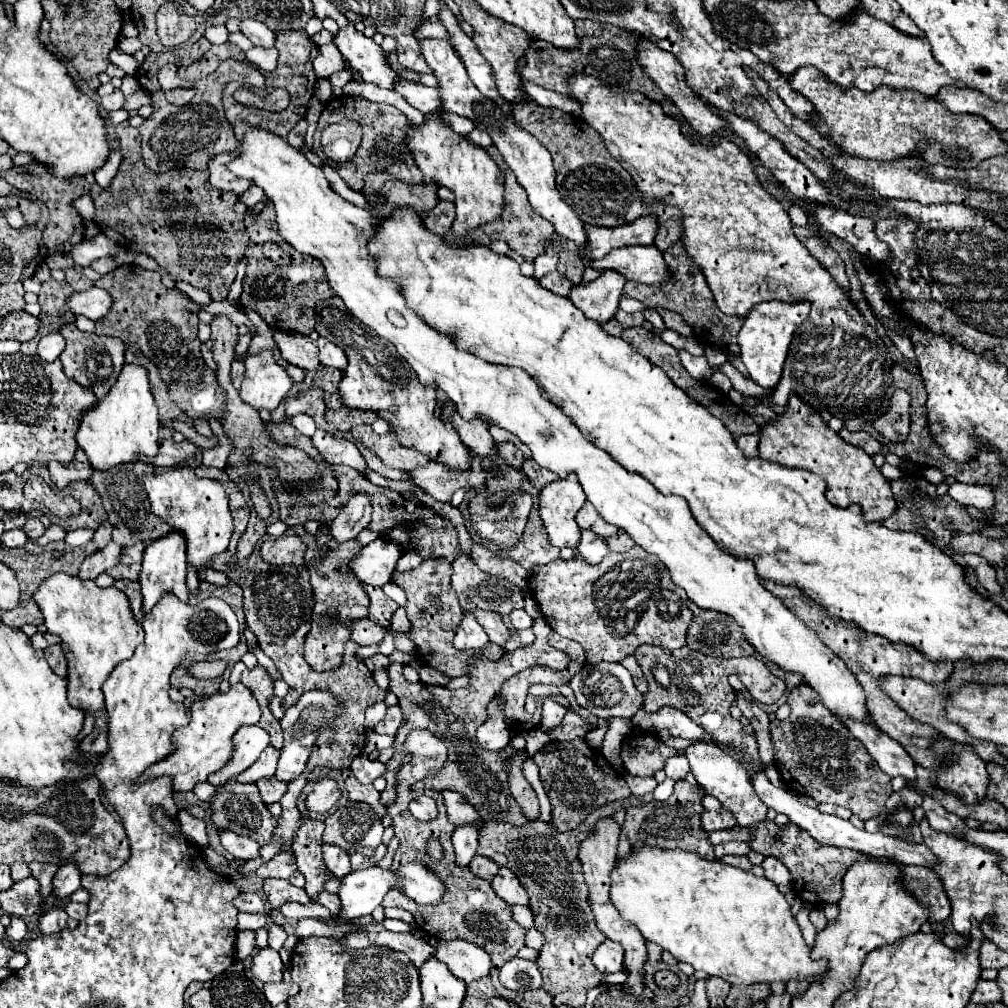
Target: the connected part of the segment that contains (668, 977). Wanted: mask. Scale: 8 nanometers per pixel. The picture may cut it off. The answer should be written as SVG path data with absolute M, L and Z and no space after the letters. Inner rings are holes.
M657 971L653 975L653 981L659 985L659 987L665 987L667 991L673 991L673 987L679 983L679 977L673 973L673 971Z

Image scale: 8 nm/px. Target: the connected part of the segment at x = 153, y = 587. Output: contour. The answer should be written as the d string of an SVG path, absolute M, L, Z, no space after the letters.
M177 531L169 533L167 539L157 539L157 543L147 543L147 553L143 557L141 569L141 593L143 593L143 613L149 613L163 595L175 595L179 601L189 601L189 591L185 585L187 575L186 541L177 535Z

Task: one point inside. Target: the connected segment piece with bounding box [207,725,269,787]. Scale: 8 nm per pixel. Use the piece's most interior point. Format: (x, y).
(249, 742)

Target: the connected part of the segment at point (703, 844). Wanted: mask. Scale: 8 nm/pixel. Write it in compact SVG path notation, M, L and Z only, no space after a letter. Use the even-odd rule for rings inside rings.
M687 781L675 783L673 797L667 801L651 801L641 807L629 807L627 809L627 819L623 823L623 833L629 837L631 847L639 849L641 845L651 845L651 847L661 847L661 849L683 849L683 851L695 851L703 859L715 859L713 855L713 845L709 843L709 835L703 831L701 825L701 813L703 813L703 797L705 789L701 785L691 785Z

